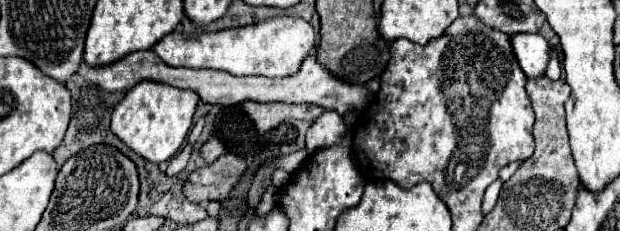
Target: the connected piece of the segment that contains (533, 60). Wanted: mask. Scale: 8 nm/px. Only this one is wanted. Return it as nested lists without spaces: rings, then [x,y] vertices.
[[[514,34],[510,38],[510,44],[514,48],[514,56],[522,72],[528,78],[544,74],[550,46],[540,34]]]

